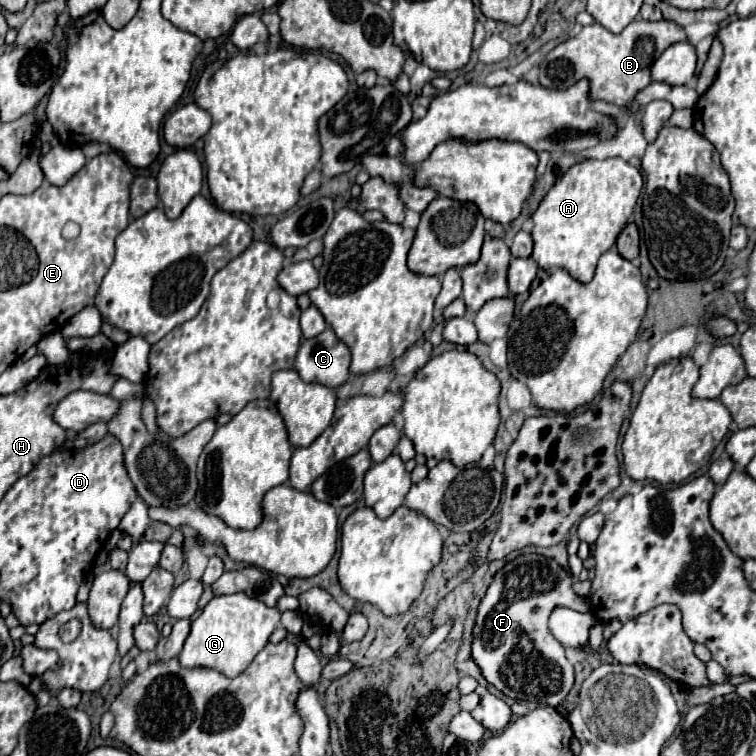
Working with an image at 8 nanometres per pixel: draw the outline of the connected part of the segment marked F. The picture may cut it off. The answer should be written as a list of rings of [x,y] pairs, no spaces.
[[[523,553],[513,561],[505,563],[505,567],[495,573],[491,585],[487,587],[479,603],[477,619],[473,625],[471,657],[479,665],[483,677],[511,699],[527,699],[541,705],[557,707],[573,687],[573,665],[565,657],[565,647],[557,639],[553,639],[547,627],[549,611],[555,605],[589,611],[589,601],[573,595],[571,575],[557,561],[543,557],[539,553]]]

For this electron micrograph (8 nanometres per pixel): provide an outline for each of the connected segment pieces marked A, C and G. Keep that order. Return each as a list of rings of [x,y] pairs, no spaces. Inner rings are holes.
[[[619,157],[585,159],[575,163],[543,197],[533,213],[533,259],[543,269],[567,269],[577,281],[593,279],[599,257],[613,247],[619,231],[629,221],[643,189],[641,173]]]
[[[331,327],[313,339],[305,339],[295,359],[301,379],[333,389],[349,379],[349,365],[351,351]]]
[[[245,593],[219,595],[213,597],[203,613],[193,619],[189,637],[179,653],[179,663],[183,667],[207,667],[215,669],[227,677],[241,675],[255,655],[267,645],[269,635],[279,625],[281,613],[275,607],[267,607],[259,599],[251,599]]]

